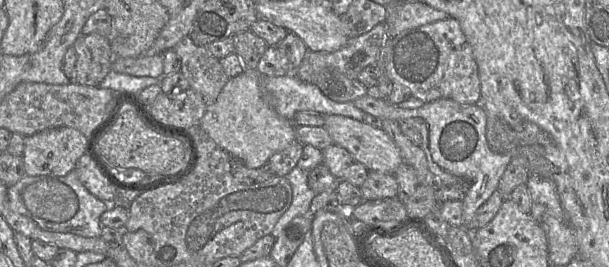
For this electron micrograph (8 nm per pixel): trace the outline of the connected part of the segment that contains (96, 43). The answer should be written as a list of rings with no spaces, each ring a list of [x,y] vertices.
[[[99,34],[79,35],[74,41],[76,63],[70,81],[98,87],[111,70],[113,53],[108,39]]]

